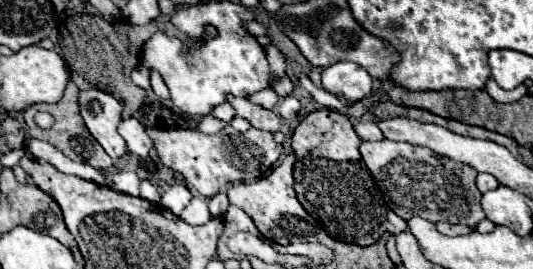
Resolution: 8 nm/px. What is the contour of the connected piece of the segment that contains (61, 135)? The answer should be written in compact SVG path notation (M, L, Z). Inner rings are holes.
M68 82L68 86L66 86L64 96L62 96L60 102L56 102L56 104L34 104L34 106L26 108L24 110L24 122L28 126L28 132L30 132L32 138L50 142L52 146L56 146L64 156L68 156L74 162L84 162L84 164L90 164L92 168L98 168L98 170L110 170L112 168L112 158L94 140L94 136L90 136L88 128L84 126L84 120L82 120L80 110L78 110L78 94L80 94L80 90L76 88L76 84L74 82ZM36 112L50 112L54 116L54 124L48 130L42 130L34 122L34 114Z

